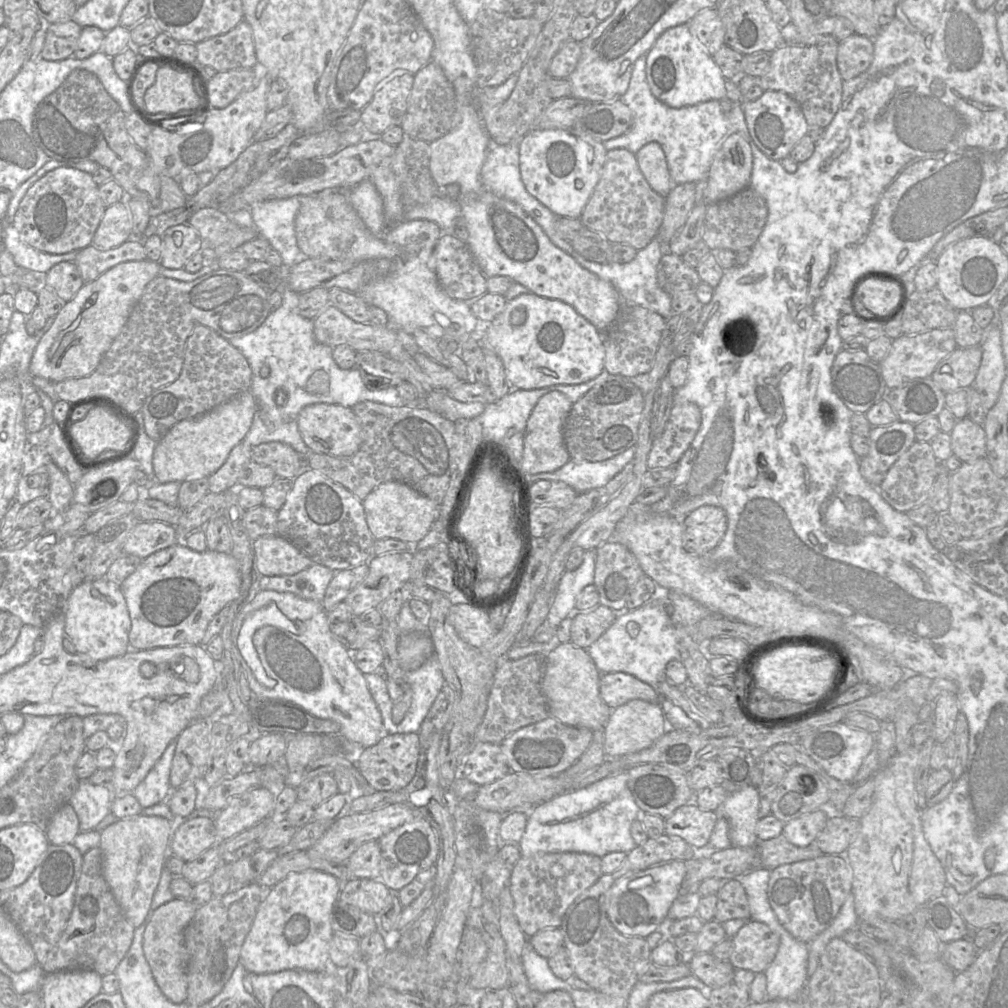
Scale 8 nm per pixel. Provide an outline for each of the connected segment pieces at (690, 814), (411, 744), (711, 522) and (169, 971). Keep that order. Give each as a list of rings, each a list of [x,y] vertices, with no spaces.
[[[689,803],[665,819],[665,834],[680,837],[698,852],[703,852],[718,819],[716,812],[704,811],[696,803]]]
[[[419,733],[385,734],[375,745],[360,748],[355,755],[355,766],[377,791],[399,791],[414,778],[420,754]]]
[[[701,506],[682,520],[683,547],[689,554],[696,556],[703,556],[713,551],[727,530],[725,511],[718,506]]]
[[[174,898],[153,912],[143,935],[144,956],[152,976],[163,995],[175,1004],[183,1003],[187,999],[187,950],[184,932],[196,909],[197,906],[192,901]]]

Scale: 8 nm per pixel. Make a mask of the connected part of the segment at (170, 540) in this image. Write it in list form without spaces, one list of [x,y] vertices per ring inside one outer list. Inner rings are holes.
[[[139,521],[129,533],[123,553],[145,559],[181,541],[176,527],[161,521]]]

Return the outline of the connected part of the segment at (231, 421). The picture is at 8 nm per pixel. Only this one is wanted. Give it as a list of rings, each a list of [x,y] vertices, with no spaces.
[[[248,390],[199,417],[185,419],[175,424],[157,443],[154,451],[155,481],[184,482],[214,474],[226,462],[233,448],[244,440],[256,411],[255,398]]]

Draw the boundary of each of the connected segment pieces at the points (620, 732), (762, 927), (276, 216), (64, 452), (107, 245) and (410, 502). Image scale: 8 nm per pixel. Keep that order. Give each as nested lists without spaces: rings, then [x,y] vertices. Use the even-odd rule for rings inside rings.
[[[640,699],[631,700],[612,710],[604,727],[604,753],[607,758],[616,758],[639,752],[651,746],[668,731],[668,724],[658,703]]]
[[[749,920],[735,936],[730,938],[733,951],[730,964],[736,969],[764,973],[779,949],[780,937],[766,924]]]
[[[303,197],[268,200],[251,209],[252,220],[259,234],[279,253],[286,268],[291,268],[307,257],[297,244],[295,218]]]
[[[55,421],[45,423],[36,433],[28,435],[28,444],[40,445],[50,455],[52,461],[65,474],[72,485],[83,476],[83,472],[75,463],[65,442],[62,439],[59,425]]]
[[[126,201],[106,208],[91,245],[101,251],[118,247],[132,238],[132,217]]]
[[[397,481],[379,484],[362,501],[366,523],[375,540],[392,538],[417,544],[430,531],[437,512],[434,503],[410,486]]]

